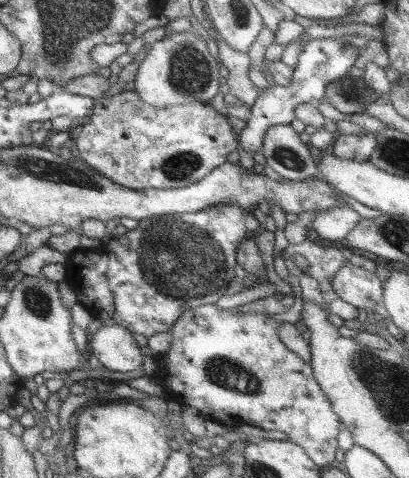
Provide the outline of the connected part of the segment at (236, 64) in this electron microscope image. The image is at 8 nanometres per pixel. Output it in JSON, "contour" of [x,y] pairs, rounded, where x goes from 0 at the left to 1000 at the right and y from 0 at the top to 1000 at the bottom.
{"contour":[[[526,65],[526,84],[535,84],[531,121],[545,134],[543,138],[560,146],[560,159],[548,165],[548,172],[557,176],[562,195],[575,199],[584,213],[594,213],[599,222],[614,226],[641,188],[628,184],[609,165],[611,128],[606,111],[579,109],[555,96],[531,65]]]}

